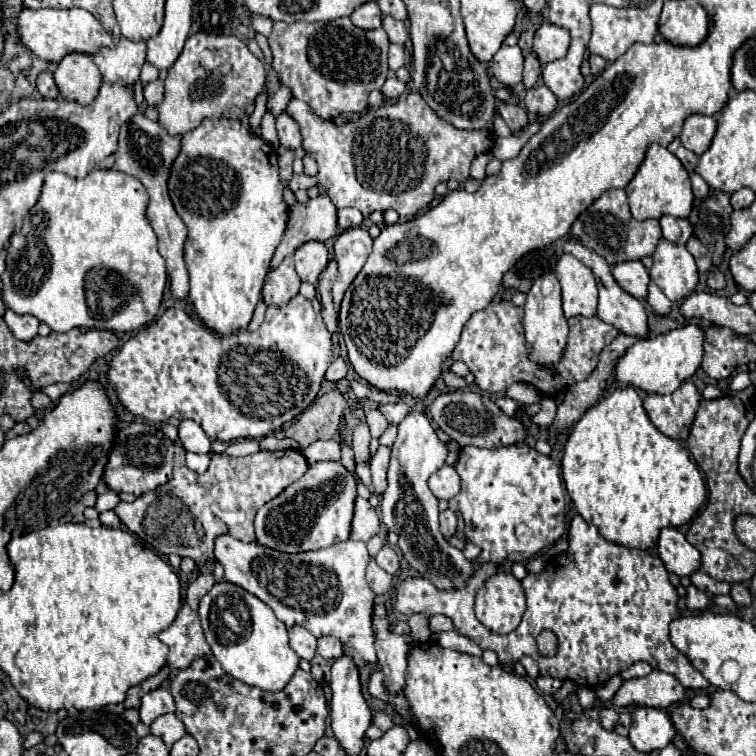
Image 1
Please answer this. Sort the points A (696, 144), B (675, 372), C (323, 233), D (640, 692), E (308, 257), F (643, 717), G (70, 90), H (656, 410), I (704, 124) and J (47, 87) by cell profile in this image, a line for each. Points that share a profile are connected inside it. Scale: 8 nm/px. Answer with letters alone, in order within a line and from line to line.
A I
B
C
D
E
F
G
H
J

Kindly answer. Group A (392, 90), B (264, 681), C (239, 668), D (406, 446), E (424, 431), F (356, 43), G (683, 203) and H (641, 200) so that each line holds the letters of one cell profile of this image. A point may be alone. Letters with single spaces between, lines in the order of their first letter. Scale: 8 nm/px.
A
B C
D E
F
G H

